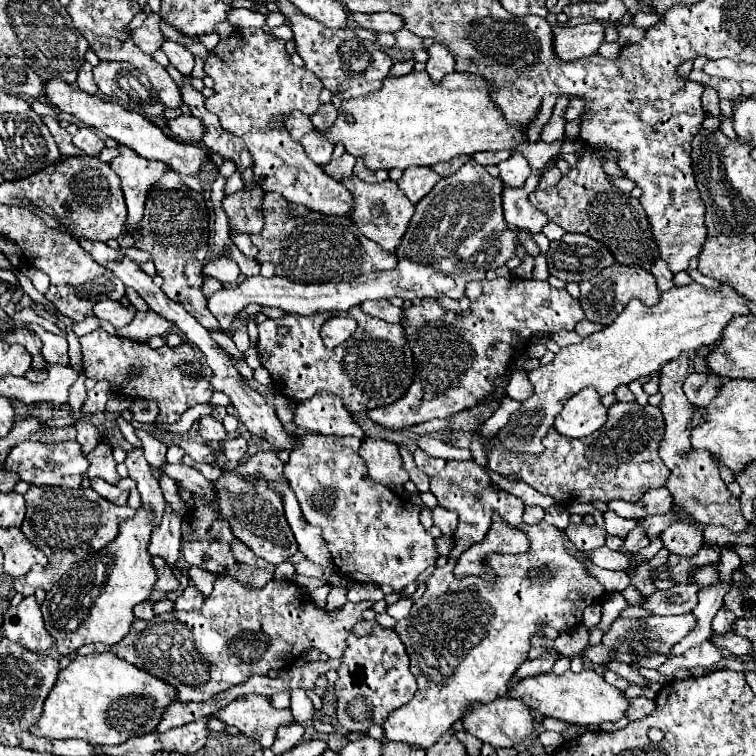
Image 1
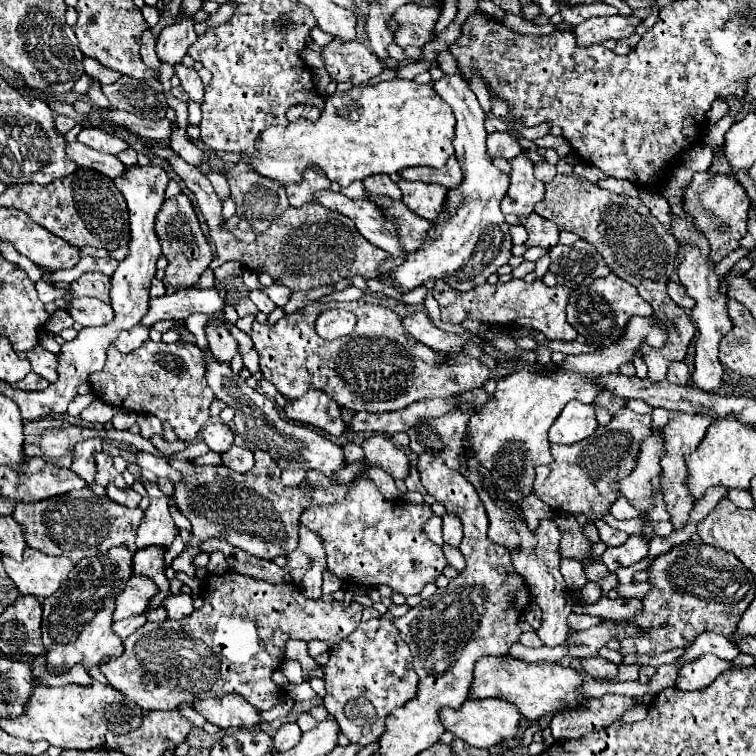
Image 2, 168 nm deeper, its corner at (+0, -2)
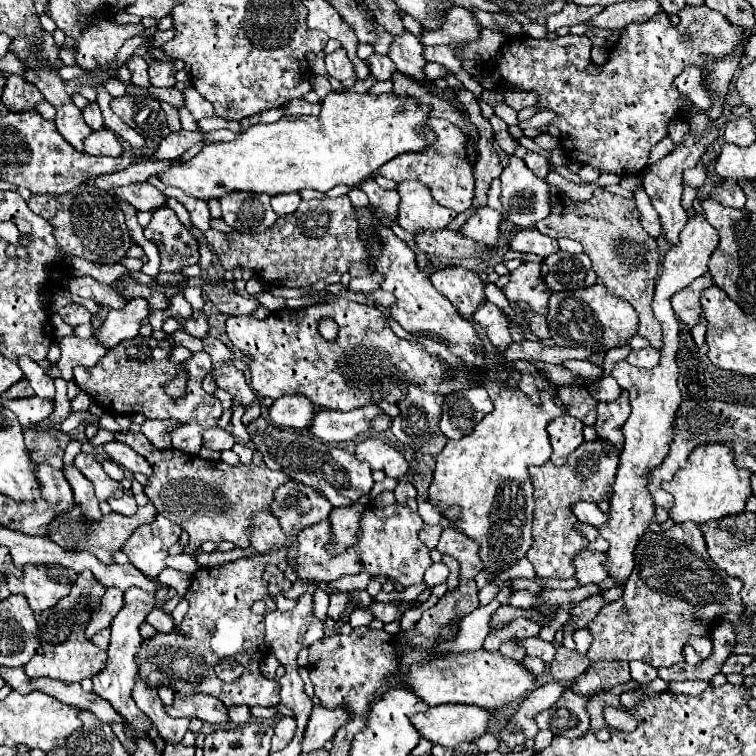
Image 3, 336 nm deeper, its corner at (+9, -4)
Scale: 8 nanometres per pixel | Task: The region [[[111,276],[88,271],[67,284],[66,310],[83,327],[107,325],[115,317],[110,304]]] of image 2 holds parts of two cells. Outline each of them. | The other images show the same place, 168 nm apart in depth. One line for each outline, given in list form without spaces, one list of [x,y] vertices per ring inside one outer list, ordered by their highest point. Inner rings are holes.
[[[88,271],[67,284],[65,292],[66,310],[69,311],[75,298],[91,297],[110,303],[111,276],[99,271]]]
[[[91,297],[75,298],[69,310],[72,319],[83,327],[107,325],[115,317],[110,303]]]

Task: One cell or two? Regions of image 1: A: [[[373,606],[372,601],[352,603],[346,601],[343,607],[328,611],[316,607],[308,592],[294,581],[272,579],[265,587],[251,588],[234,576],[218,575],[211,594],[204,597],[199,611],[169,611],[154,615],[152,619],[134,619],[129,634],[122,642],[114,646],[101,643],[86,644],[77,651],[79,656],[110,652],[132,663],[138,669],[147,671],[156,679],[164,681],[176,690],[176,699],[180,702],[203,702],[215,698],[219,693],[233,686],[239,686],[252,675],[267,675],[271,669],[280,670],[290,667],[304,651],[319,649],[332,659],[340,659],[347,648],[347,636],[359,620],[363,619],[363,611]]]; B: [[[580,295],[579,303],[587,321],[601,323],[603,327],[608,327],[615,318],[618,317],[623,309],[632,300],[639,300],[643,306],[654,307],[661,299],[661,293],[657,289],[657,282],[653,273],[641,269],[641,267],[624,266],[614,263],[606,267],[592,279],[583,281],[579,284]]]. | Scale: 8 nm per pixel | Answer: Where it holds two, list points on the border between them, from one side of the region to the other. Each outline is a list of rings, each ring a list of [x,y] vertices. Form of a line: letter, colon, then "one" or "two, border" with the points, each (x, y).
A: one
B: one

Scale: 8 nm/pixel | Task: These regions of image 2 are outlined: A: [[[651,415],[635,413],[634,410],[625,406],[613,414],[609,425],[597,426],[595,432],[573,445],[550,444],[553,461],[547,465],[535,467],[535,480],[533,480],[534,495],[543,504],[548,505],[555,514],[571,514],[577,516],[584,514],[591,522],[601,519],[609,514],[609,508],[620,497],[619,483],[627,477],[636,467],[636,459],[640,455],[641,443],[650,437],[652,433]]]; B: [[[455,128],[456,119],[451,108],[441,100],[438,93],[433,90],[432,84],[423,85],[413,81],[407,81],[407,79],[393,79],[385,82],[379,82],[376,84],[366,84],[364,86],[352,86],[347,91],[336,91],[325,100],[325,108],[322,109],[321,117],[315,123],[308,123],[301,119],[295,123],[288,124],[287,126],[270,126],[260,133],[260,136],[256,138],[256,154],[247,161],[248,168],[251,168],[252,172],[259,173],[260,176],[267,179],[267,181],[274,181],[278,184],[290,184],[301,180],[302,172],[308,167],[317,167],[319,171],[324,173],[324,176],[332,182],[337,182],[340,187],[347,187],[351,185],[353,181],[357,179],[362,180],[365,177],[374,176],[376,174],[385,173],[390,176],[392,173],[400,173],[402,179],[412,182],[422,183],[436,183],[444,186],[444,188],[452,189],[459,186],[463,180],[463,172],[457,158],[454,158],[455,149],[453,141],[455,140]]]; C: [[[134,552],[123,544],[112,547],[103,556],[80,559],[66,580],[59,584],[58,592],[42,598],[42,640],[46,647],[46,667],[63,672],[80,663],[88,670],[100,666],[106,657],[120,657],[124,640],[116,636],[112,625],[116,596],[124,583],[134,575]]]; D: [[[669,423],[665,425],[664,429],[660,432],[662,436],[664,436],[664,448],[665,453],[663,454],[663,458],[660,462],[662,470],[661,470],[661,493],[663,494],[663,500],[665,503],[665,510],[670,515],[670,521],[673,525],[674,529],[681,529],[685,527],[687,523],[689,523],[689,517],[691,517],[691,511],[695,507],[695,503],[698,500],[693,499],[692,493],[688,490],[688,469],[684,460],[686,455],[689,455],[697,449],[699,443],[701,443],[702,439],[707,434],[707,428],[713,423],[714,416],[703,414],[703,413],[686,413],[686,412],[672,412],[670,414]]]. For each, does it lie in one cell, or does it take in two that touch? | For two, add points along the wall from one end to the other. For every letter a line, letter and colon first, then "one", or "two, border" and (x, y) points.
A: one
B: two, border (452, 157), (440, 167), (411, 166), (403, 168), (400, 172)
C: one
D: one

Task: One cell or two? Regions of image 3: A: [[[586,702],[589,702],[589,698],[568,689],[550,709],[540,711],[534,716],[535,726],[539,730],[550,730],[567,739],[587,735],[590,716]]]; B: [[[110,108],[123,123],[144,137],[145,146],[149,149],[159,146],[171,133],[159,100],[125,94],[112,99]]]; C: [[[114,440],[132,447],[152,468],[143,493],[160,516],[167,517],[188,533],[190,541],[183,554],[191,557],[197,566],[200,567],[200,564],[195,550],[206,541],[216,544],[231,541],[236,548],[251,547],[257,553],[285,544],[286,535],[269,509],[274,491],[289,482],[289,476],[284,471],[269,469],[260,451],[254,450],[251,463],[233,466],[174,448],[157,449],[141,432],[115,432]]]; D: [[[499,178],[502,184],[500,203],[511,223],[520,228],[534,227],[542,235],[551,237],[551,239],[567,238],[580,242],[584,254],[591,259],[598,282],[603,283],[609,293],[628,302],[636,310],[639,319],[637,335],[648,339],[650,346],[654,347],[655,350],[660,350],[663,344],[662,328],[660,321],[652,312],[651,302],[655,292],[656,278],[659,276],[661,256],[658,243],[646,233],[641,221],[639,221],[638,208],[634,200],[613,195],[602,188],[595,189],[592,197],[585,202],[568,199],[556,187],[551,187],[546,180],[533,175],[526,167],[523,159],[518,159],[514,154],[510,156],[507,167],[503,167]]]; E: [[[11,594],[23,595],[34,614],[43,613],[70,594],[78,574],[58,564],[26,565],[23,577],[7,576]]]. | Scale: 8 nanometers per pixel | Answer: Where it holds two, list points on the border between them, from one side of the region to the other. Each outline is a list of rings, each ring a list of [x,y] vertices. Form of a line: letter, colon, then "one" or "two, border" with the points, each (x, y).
A: one
B: one
C: two, border (268, 510), (260, 509), (252, 518), (252, 524), (248, 533), (251, 546)
D: two, border (551, 187), (549, 189), (550, 211), (534, 226)
E: one

